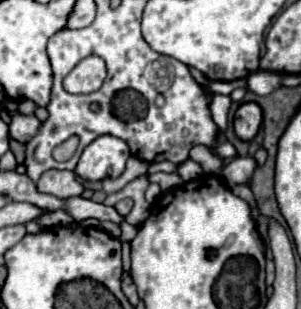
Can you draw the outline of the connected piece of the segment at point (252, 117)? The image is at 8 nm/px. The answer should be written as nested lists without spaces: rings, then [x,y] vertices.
[[[242,103],[236,111],[236,117],[234,117],[234,129],[236,129],[236,135],[242,139],[242,141],[252,141],[258,133],[262,125],[262,109],[258,103]]]

